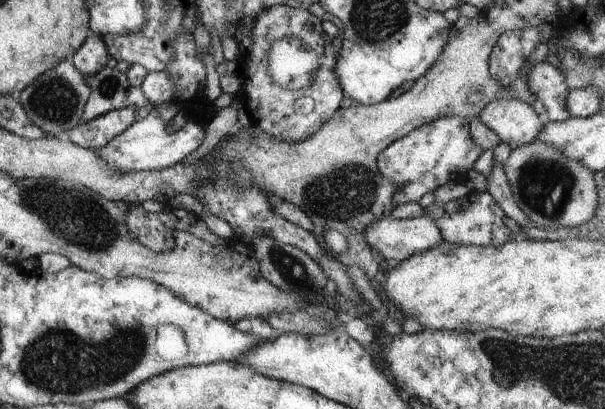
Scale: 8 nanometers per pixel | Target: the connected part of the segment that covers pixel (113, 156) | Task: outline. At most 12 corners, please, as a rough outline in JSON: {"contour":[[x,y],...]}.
{"contour":[[157,109],[96,152],[120,172],[183,162],[206,138],[192,120],[169,132]]}

